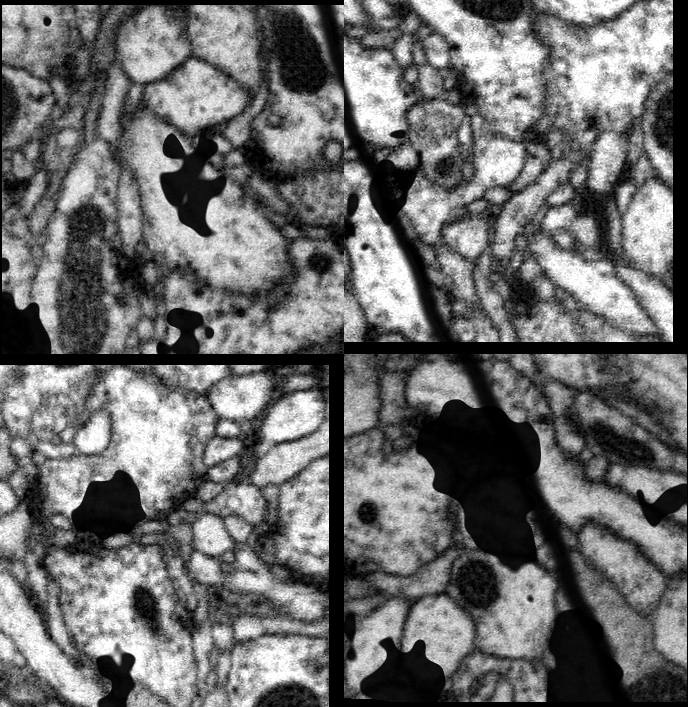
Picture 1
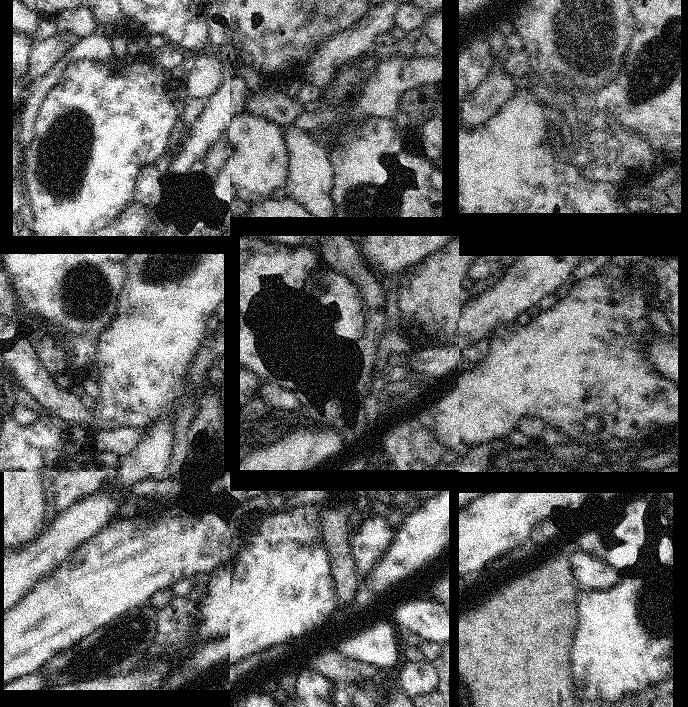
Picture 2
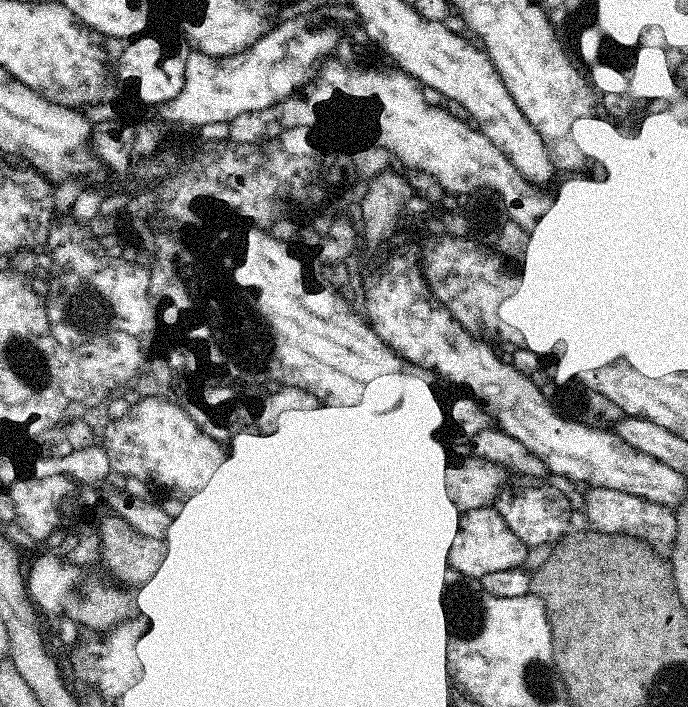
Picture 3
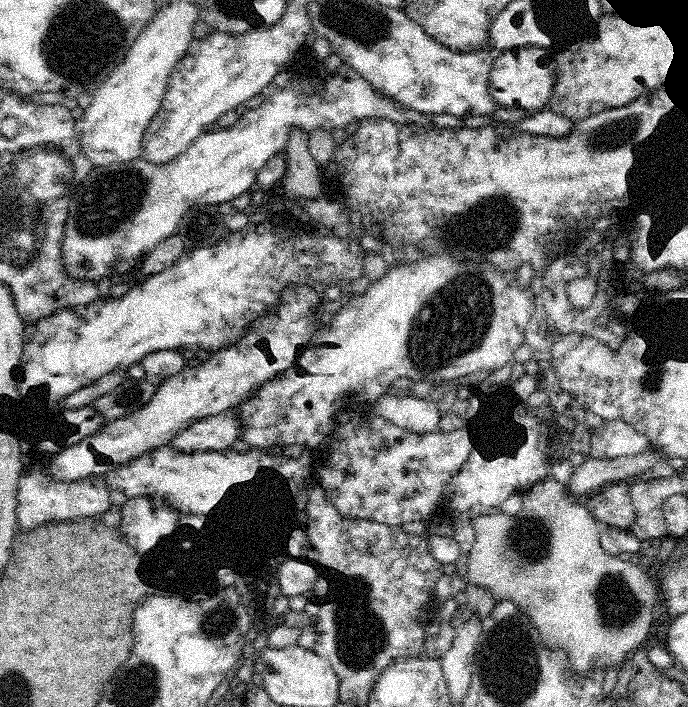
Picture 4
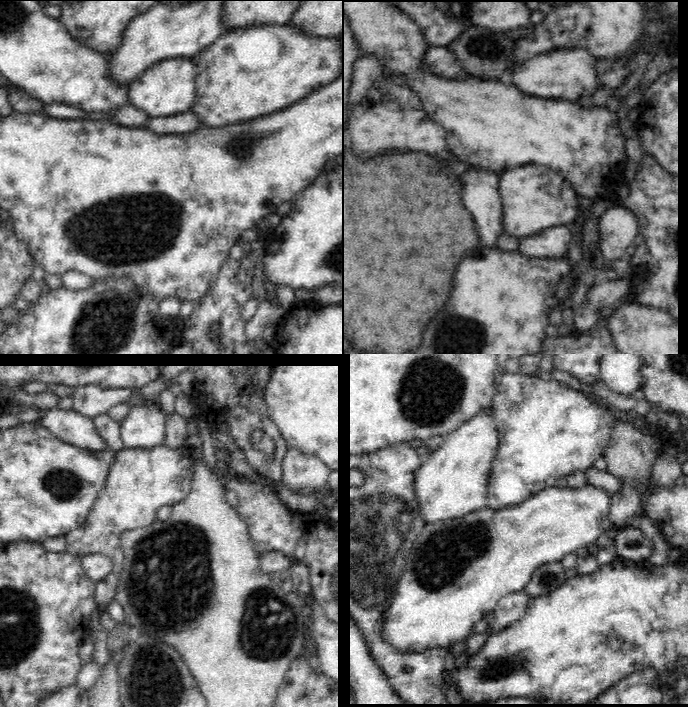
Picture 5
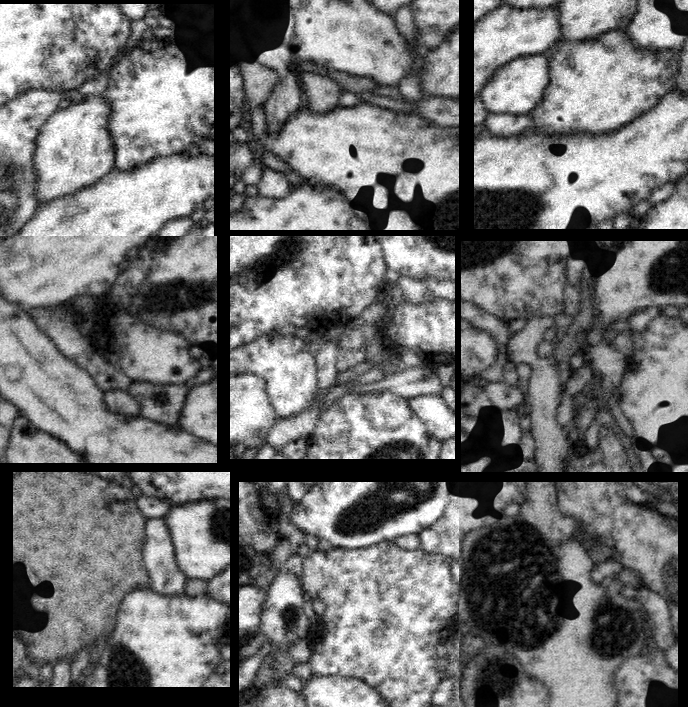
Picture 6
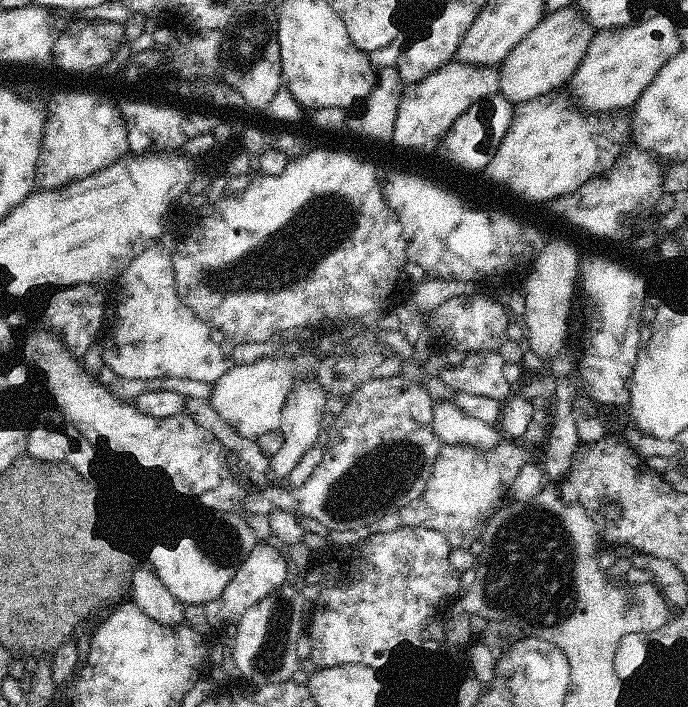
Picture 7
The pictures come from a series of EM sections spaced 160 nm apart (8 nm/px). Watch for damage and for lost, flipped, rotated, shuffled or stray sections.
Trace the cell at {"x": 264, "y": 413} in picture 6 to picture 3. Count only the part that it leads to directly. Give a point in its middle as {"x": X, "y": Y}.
{"x": 496, "y": 447}

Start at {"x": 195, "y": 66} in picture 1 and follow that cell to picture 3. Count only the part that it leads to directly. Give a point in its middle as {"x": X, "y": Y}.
{"x": 215, "y": 90}

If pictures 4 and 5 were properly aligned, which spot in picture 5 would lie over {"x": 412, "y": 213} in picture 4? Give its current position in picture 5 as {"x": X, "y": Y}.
{"x": 65, "y": 213}

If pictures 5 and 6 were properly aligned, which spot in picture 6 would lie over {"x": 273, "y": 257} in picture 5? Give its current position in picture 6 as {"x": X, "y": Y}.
{"x": 622, "y": 262}

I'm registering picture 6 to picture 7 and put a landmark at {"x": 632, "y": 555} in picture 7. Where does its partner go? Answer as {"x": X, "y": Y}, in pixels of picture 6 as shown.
{"x": 615, "y": 583}

